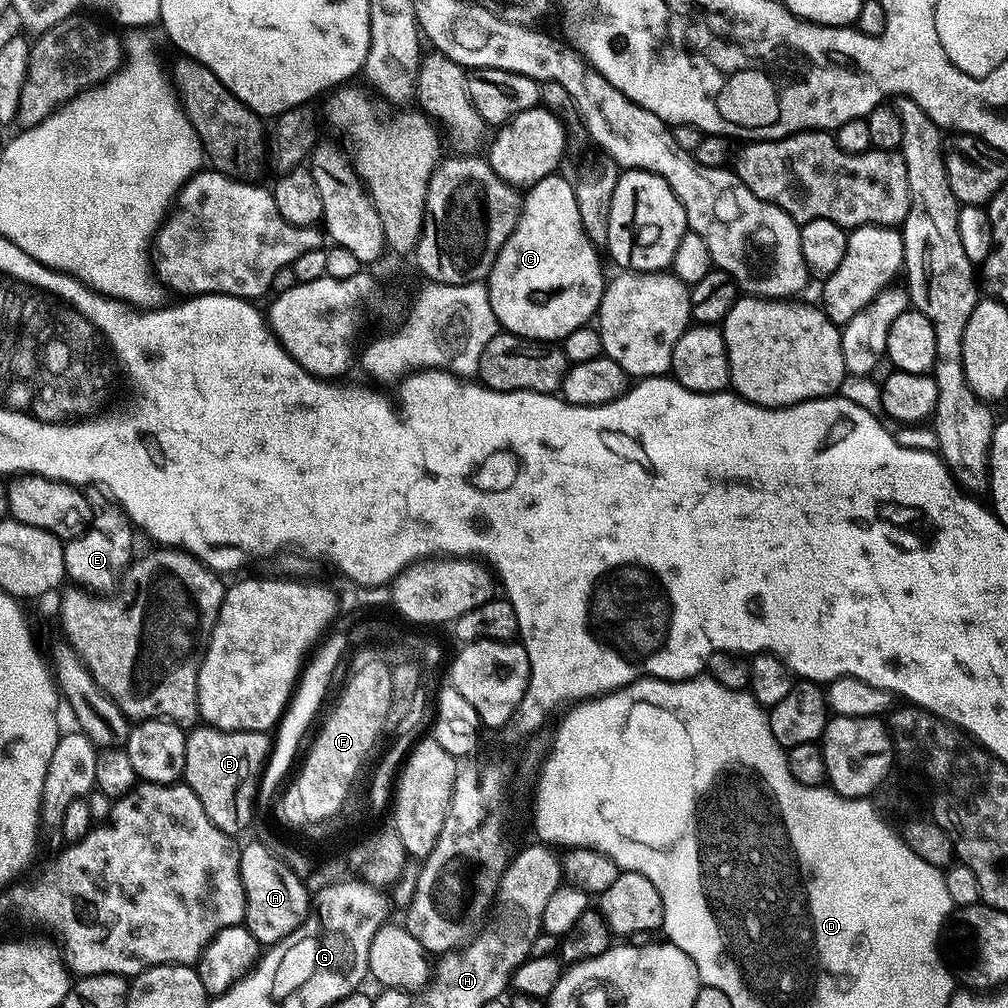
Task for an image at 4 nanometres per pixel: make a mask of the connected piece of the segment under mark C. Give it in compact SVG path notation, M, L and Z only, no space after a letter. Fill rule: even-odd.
M553 174L542 178L523 193L520 217L506 238L506 246L498 254L490 270L486 287L490 306L494 306L496 323L513 336L541 342L563 342L570 330L578 330L589 323L588 320L600 310L600 299L604 293L606 275L600 269L597 245L586 234L582 217L578 215L578 198L574 198L574 186L569 177Z

